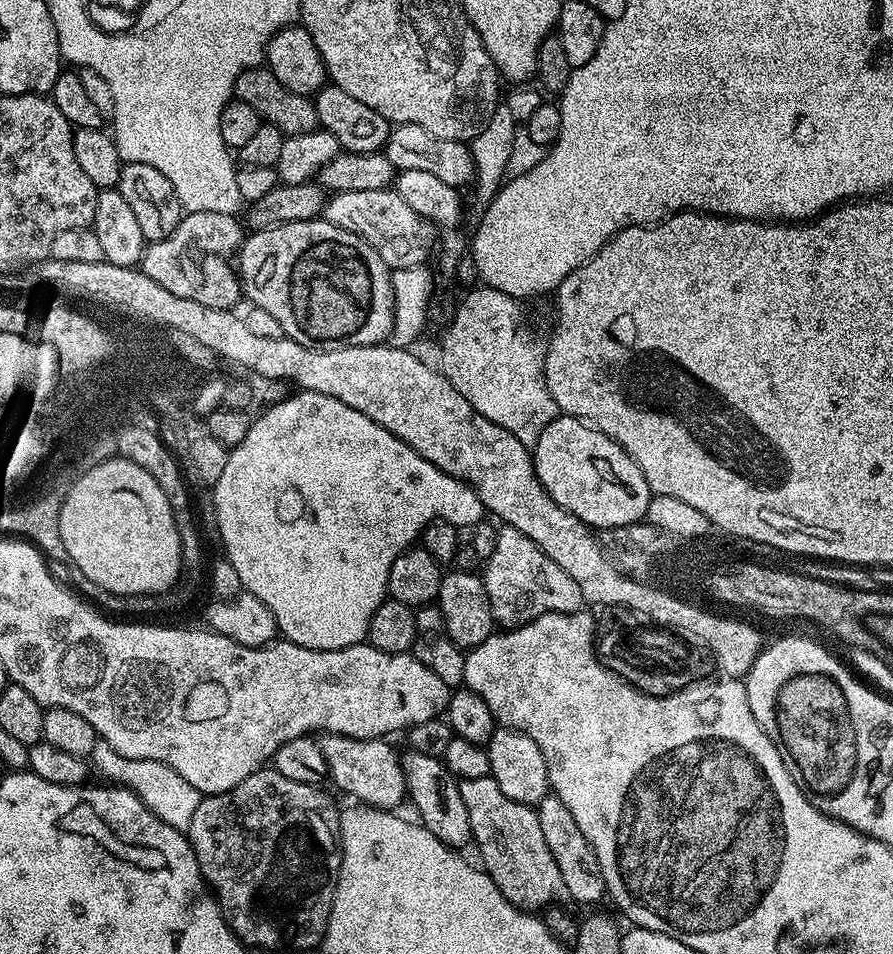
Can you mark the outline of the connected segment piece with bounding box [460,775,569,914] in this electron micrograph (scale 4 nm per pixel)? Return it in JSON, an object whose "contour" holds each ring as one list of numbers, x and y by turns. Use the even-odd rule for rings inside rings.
{"contour":[[492,775,462,780,460,789,462,803,470,814,472,844,480,851,479,863,502,895,515,908,533,914,567,901,566,882,562,882,558,862,554,862,554,854,550,854,550,846,546,846,536,808,506,798]]}

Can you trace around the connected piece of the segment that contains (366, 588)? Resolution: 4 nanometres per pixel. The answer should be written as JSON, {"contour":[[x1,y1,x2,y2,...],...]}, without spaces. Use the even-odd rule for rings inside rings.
{"contour":[[303,390,295,394,297,396,288,394,271,407,265,407,260,414,263,415,257,415,253,419,246,438,229,451,222,476,210,488,212,504,216,507,214,523,222,534,226,559,233,564,241,578,243,591,266,602,270,614,274,614,279,635,283,639,298,646,306,646,310,650,342,650,361,643,367,637,374,610,378,610,380,603,388,596,387,568,394,566,394,560,400,552,405,552,421,539,427,524,445,520,458,530,468,530,485,519,486,509,478,494,465,480,454,478,438,466,426,462,422,454,390,434,390,430,386,430,378,422,366,418,366,414,358,414,358,410,346,406,346,402,338,402,338,398,330,398,326,394]]}

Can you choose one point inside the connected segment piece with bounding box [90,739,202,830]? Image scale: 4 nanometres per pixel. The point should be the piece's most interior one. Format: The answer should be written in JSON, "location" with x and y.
{"location":[164,791]}

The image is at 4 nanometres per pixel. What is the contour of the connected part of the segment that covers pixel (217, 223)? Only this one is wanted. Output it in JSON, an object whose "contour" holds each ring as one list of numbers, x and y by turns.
{"contour":[[211,210,181,215,174,234,151,241,145,247,144,257,138,267,154,278,158,286,170,290,170,294,202,302,202,306,235,309,235,304,241,303,242,293,240,278,232,259,239,253,246,235,245,225,241,221,240,225,238,221,236,216,214,214]]}

